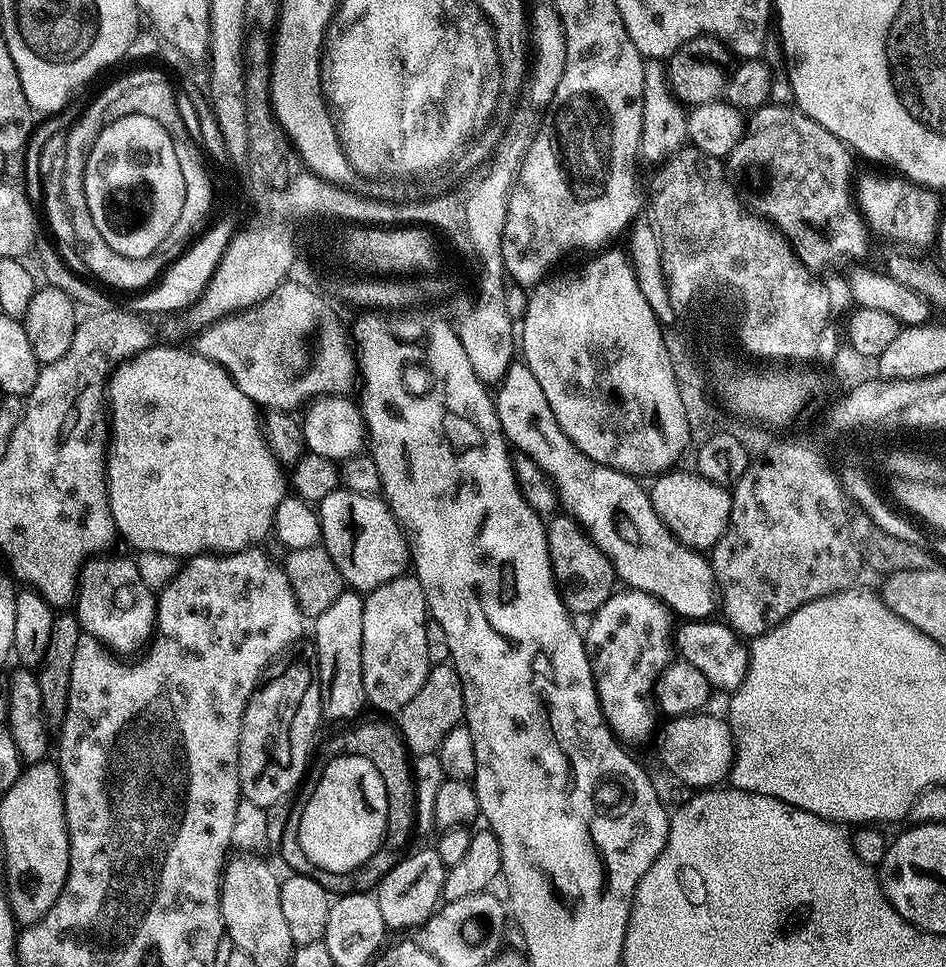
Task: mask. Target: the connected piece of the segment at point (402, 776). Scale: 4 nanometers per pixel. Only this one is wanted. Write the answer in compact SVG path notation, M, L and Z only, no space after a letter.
M368 720L365 724L357 723L344 737L332 736L325 742L328 754L347 753L350 756L361 756L374 762L374 770L382 774L386 785L386 802L388 803L387 847L400 848L416 828L416 782L413 769L410 767L410 753L400 737L399 727L395 723L383 724L380 720Z

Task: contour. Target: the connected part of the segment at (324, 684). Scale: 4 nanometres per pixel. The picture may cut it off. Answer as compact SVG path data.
M345 590L334 598L334 603L322 614L315 617L316 624L316 664L314 671L320 682L322 693L322 712L325 717L332 720L355 721L363 708L366 708L364 695L364 679L362 678L362 610L364 609L364 596L355 590Z

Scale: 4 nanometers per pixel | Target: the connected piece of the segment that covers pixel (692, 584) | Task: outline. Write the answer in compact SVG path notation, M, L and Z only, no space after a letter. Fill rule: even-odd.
M513 362L509 365L508 369L504 374L503 380L500 381L498 387L494 392L494 403L496 406L496 417L498 418L498 422L502 426L502 430L504 431L504 437L509 442L509 445L517 453L524 453L529 456L529 458L533 459L534 462L537 463L537 466L541 468L541 470L545 473L545 475L549 476L552 480L552 483L555 485L556 489L559 492L559 501L562 503L562 508L567 515L571 516L573 520L579 521L580 524L583 524L585 529L590 530L590 535L592 537L593 542L600 547L601 550L606 554L606 558L612 565L614 566L614 570L616 571L617 577L621 581L624 580L629 589L635 590L637 592L645 592L646 594L650 594L656 600L661 600L665 606L665 608L671 610L673 613L676 612L683 618L685 621L689 620L708 620L711 617L711 612L718 608L718 589L716 586L716 576L712 573L711 563L707 559L704 560L699 551L695 548L688 548L686 545L676 537L666 525L662 522L662 518L658 518L658 514L654 510L654 506L652 505L652 498L647 487L644 488L639 479L635 476L628 475L627 472L619 472L618 470L614 470L613 468L607 468L604 464L596 464L593 460L588 457L586 454L582 454L578 450L578 446L574 446L574 442L570 442L570 438L564 433L562 430L562 426L558 426L558 422L554 418L554 410L550 410L550 402L546 402L546 394L542 394L542 386L538 386L538 378L534 378L534 374L530 370L530 366L523 362Z

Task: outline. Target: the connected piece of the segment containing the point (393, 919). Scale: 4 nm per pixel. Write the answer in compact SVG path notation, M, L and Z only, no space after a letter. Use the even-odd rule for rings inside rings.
M430 850L418 852L396 865L380 882L376 890L376 901L382 913L383 922L387 929L414 930L429 919L432 912L439 905L444 891L444 880L447 876L447 865L443 864L441 856Z

